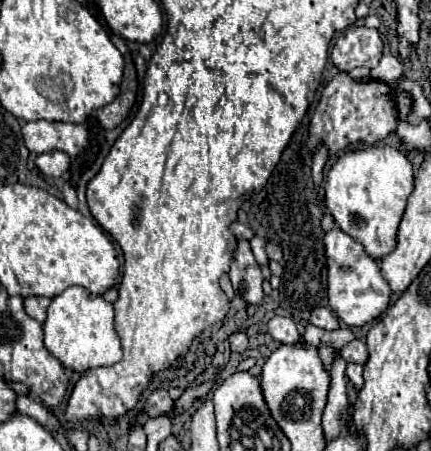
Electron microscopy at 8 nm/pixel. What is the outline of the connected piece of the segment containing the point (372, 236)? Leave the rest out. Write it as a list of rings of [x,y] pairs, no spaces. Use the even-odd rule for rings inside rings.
[[[378,145],[374,149],[346,153],[330,167],[324,201],[336,225],[356,239],[372,259],[382,259],[396,249],[398,223],[412,189],[412,163],[406,155],[388,145]]]

